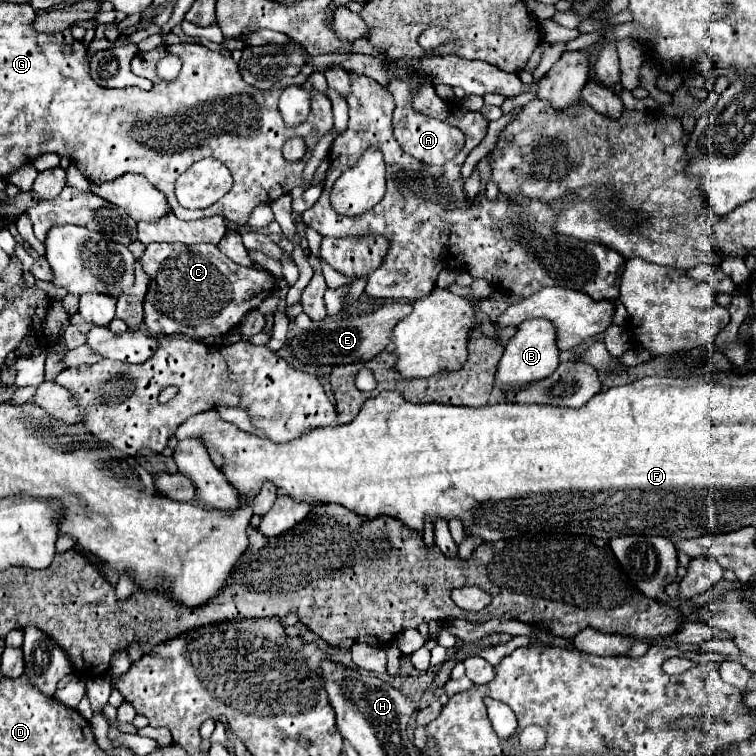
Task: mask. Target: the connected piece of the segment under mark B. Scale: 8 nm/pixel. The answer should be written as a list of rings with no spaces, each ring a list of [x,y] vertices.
[[[531,319],[517,327],[515,337],[509,339],[505,345],[503,357],[497,367],[495,375],[495,387],[501,391],[507,389],[519,389],[531,383],[537,383],[541,379],[547,379],[559,365],[559,349],[555,345],[555,329],[549,321],[543,319]]]

